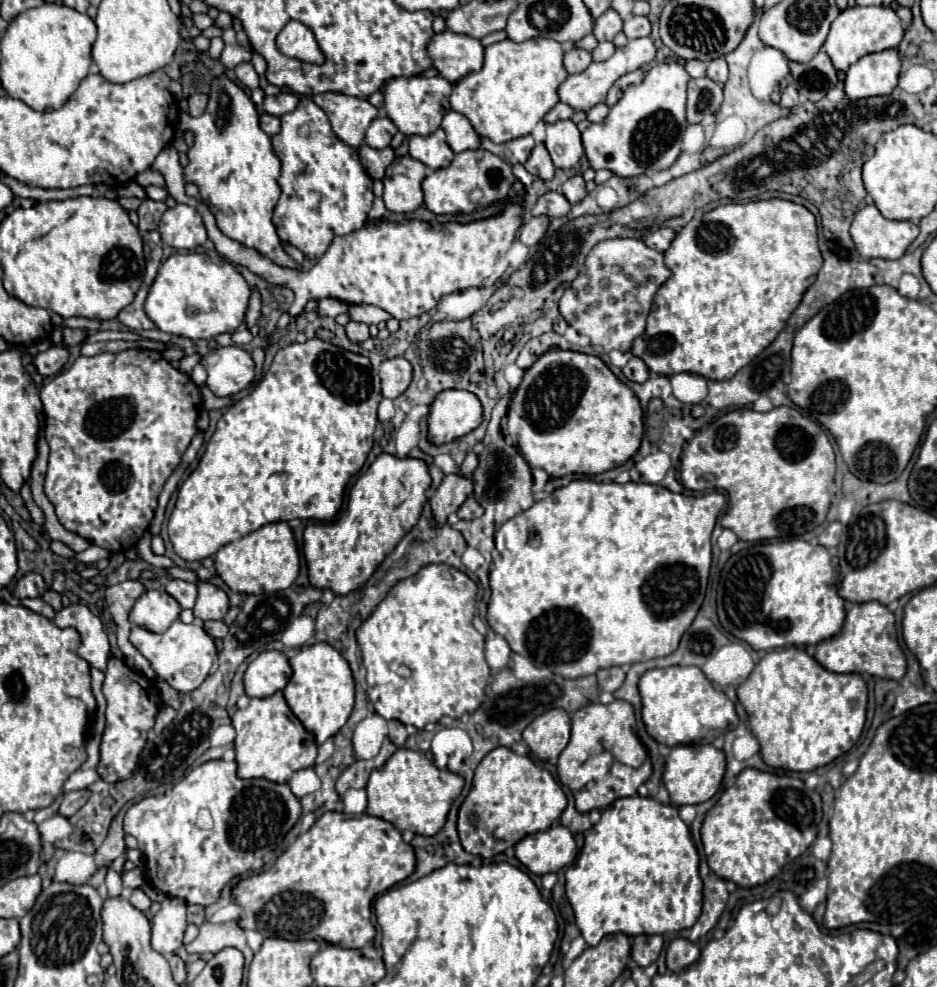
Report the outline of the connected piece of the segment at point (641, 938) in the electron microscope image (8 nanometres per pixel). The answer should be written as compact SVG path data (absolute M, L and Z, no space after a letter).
M637 935L637 937L633 937L631 959L639 967L647 967L659 957L661 949L663 949L661 935Z

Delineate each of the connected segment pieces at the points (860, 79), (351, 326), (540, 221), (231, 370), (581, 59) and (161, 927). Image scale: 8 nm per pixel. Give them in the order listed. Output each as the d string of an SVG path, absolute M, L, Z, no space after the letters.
M897 49L865 55L849 67L845 77L845 93L849 99L889 95L897 87L899 69L901 59Z
M349 321L349 323L345 325L345 331L347 331L349 341L353 341L353 343L361 343L361 341L369 339L369 327L367 327L365 323Z
M539 215L539 217L529 217L519 233L519 241L525 245L535 245L547 231L549 227L549 217L547 215Z
M219 347L203 357L207 369L207 387L217 397L229 397L243 391L255 379L255 363L251 355L237 347Z
M573 47L571 51L565 53L565 69L567 69L569 75L585 71L589 67L589 63L591 63L591 53L585 51L585 49Z
M165 897L161 901L161 909L153 917L153 935L151 935L151 945L155 951L167 955L177 951L183 945L183 933L187 927L185 919L185 907L181 899L171 899Z

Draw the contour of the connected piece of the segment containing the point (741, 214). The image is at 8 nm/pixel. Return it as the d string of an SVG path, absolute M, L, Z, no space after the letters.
M763 199L763 201L751 201L751 203L729 203L729 205L719 205L709 213L703 213L703 217L699 219L691 219L673 239L671 247L665 251L665 263L671 269L671 277L659 287L659 291L655 293L653 299L653 307L651 307L651 315L647 319L647 329L641 337L637 337L633 341L633 349L631 353L637 355L639 359L645 361L645 365L649 367L649 371L659 373L659 375L675 375L675 373L697 373L703 375L707 379L731 379L741 367L745 367L749 361L753 361L785 327L787 319L791 317L791 313L797 309L799 301L803 299L803 293L813 285L817 271L823 265L823 257L819 251L819 243L817 243L817 227L815 227L815 215L805 209L803 205L797 205L793 201L785 201L785 199Z

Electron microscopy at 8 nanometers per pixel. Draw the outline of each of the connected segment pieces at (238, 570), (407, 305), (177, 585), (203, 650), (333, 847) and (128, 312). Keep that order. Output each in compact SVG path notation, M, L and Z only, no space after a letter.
M269 523L235 543L227 543L215 555L215 569L235 593L261 595L287 589L299 575L299 551L291 527L287 523Z
M167 145L151 165L151 169L161 171L167 181L167 191L177 203L191 205L203 217L209 239L215 243L217 253L225 255L231 263L247 267L261 279L287 287L295 293L295 303L291 305L291 315L297 317L305 303L311 299L333 297L347 305L377 305L387 311L393 319L419 317L437 307L441 297L467 289L467 287L493 287L495 281L509 267L505 253L511 247L517 229L523 223L523 205L507 203L497 215L489 219L477 219L471 223L427 223L427 221L375 221L359 231L343 237L335 237L325 255L307 271L289 269L273 263L259 251L245 247L239 241L223 235L215 223L209 207L195 197L187 197L183 167L179 165L177 149Z
M171 579L169 585L165 587L165 591L171 597L175 597L183 609L193 609L193 605L197 601L197 587L193 583L187 583L181 579Z
M175 621L161 635L151 633L143 627L133 627L129 639L135 645L135 649L151 663L153 671L157 673L157 681L169 683L179 693L195 691L205 681L205 677L217 657L215 641L205 633L205 629L201 625L195 625L195 623L185 625L183 621Z
M331 811L321 815L307 833L297 837L267 873L251 875L235 887L235 901L243 907L239 925L243 929L255 929L263 937L283 937L289 941L325 939L337 947L361 949L375 937L375 927L371 923L373 899L407 879L413 871L415 851L401 839L401 833L391 823L379 817L369 817L367 813L345 815Z
M143 285L143 287L137 291L135 301L133 301L131 305L127 305L127 307L117 315L117 319L119 319L125 327L129 327L129 329L133 329L133 331L153 329L153 327L155 327L155 323L151 323L151 319L149 319L147 313L143 311L145 297L147 297L147 287Z

